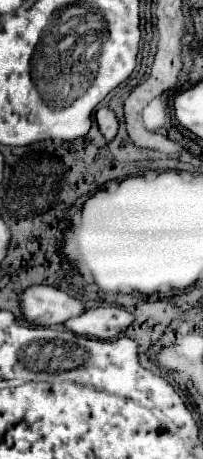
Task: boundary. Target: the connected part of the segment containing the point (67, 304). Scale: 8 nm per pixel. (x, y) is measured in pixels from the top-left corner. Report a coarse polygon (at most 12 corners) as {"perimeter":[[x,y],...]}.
{"perimeter":[[57,287],[21,295],[29,323],[49,327],[83,315],[85,305]]}

